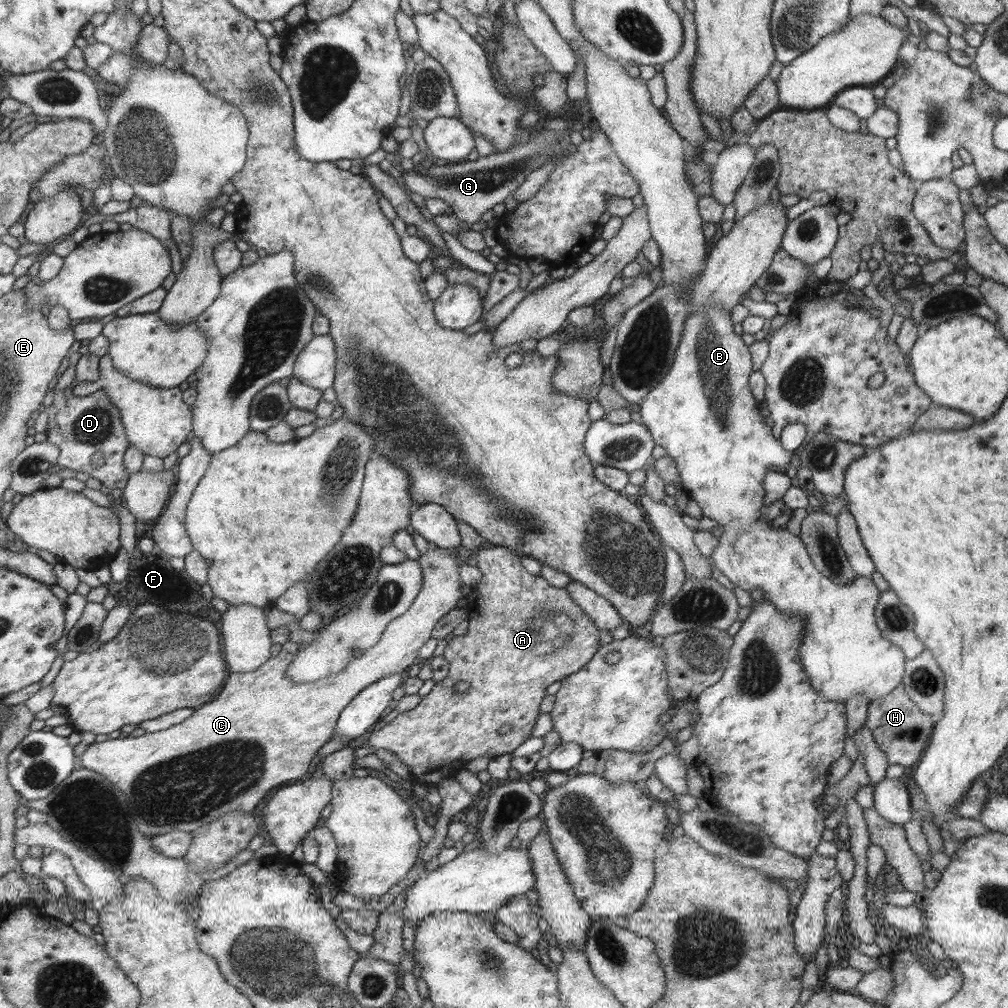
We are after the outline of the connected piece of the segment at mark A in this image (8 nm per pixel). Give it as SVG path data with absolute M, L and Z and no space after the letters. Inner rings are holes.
M496 546L477 550L475 557L482 579L466 597L466 607L470 612L467 634L454 636L444 651L443 657L451 664L448 676L437 682L414 709L400 713L381 730L367 736L369 746L396 754L408 766L414 780L421 785L430 785L430 788L438 786L445 778L453 778L459 768L478 756L494 758L512 754L530 738L540 714L540 704L547 695L546 686L584 669L600 648L600 630L569 591L555 587L539 575L534 578L534 574L525 570L520 554L504 546ZM534 588L540 588L542 596L536 594ZM462 680L470 684L464 693L454 689ZM505 724L510 724L513 729L506 735L500 735L498 729Z

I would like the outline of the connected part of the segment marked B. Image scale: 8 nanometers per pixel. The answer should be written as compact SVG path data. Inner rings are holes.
M703 304L703 306L697 308L685 322L685 330L682 333L681 344L678 347L673 368L670 369L670 372L665 376L665 380L661 381L661 384L654 388L654 390L651 390L651 393L639 404L641 421L645 422L646 426L649 427L654 437L654 442L658 443L658 446L663 446L667 450L667 455L675 460L675 464L683 480L683 490L688 497L690 497L689 500L697 502L702 512L704 512L703 517L715 520L718 527L723 529L722 537L718 538L719 545L714 549L714 553L712 553L714 566L734 583L735 586L740 586L740 588L749 592L754 590L754 588L762 588L762 590L764 590L764 599L771 600L778 607L778 610L781 610L787 615L802 617L805 620L804 642L802 643L799 653L802 666L805 667L805 671L809 674L810 682L813 683L813 687L819 694L822 694L823 697L831 701L841 703L848 701L850 697L857 697L858 695L869 698L870 701L884 697L885 694L892 692L903 682L904 664L906 664L907 658L904 658L905 654L901 647L894 645L881 635L881 630L877 626L876 608L877 602L881 598L881 590L879 590L879 587L872 578L860 576L850 584L834 584L834 582L826 578L823 574L820 574L815 568L800 536L790 534L786 528L776 529L776 527L772 525L772 522L762 520L761 510L764 508L764 498L766 494L763 487L764 475L772 470L772 468L774 468L774 470L776 470L776 468L788 468L788 466L790 466L790 460L792 460L793 452L784 450L782 444L780 444L780 440L778 440L776 436L772 438L773 432L770 432L770 428L768 428L768 426L764 424L764 420L762 420L763 416L760 416L760 412L758 412L758 402L754 400L753 391L749 386L750 375L755 371L752 370L752 359L752 351L748 350L748 346L742 342L742 338L736 336L734 330L732 330L729 310L727 310L727 308L721 308L721 306L713 306L713 304Z

